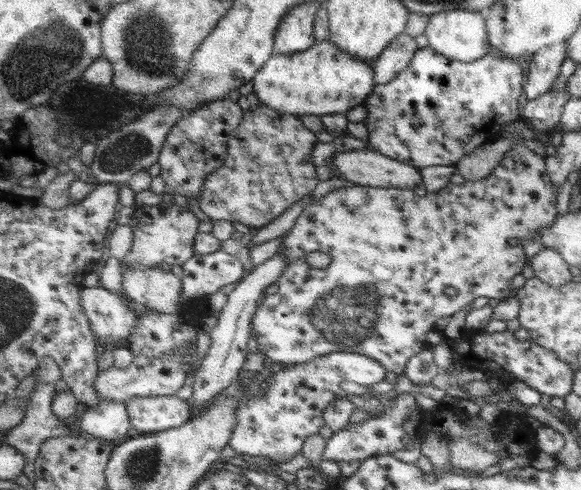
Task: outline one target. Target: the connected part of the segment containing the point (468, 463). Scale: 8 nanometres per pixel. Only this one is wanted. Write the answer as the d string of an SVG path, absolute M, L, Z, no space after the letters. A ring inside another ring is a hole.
M455 439L448 447L451 450L451 465L461 469L470 469L478 473L491 465L497 465L499 461L493 452L485 451L483 447L468 443L465 439Z

